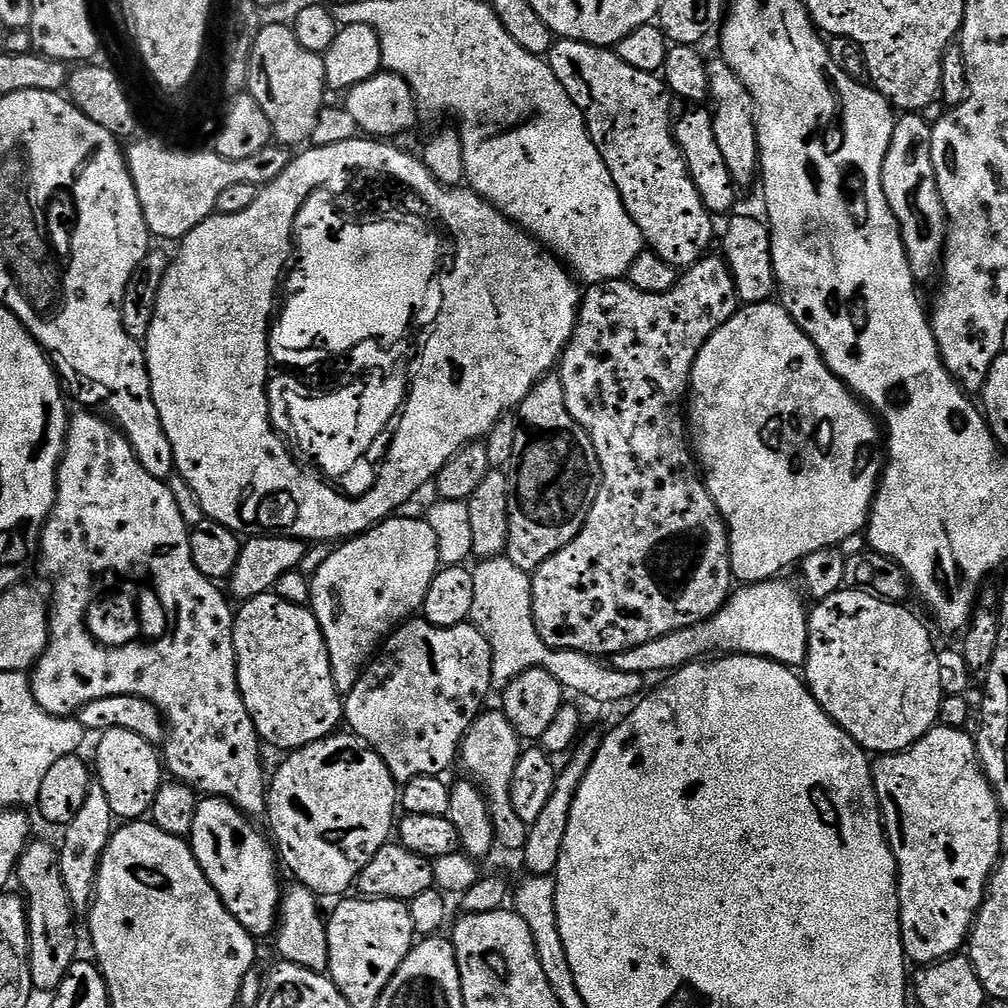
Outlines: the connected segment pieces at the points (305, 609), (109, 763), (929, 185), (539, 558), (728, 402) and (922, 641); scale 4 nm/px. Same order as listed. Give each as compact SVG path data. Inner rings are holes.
M275 591L243 601L239 607L232 626L236 680L240 684L240 697L256 727L256 735L265 745L273 744L283 750L305 748L333 735L339 729L336 727L342 724L342 696L334 686L324 635L311 607L286 602Z
M117 728L99 733L97 740L100 741L96 744L94 776L102 790L106 790L113 817L124 822L147 817L162 783L162 756L157 745L146 742L146 738L138 738L138 734L130 734L130 730Z
M904 114L897 119L886 158L882 162L882 190L900 227L914 278L918 282L935 281L942 268L948 238L948 215L942 206L934 174L932 125L925 122L923 115Z
M559 375L543 376L532 387L518 409L518 430L510 463L510 491L508 493L508 543L506 556L514 566L531 573L546 558L562 550L582 530L594 498L600 489L598 454L582 426L570 418L566 410L566 394Z
M765 302L762 304L750 304L741 307L735 314L729 318L728 321L722 325L722 327L712 335L711 338L704 343L702 350L698 354L698 358L694 362L692 367L692 383L690 385L690 399L686 404L686 424L690 429L690 447L694 453L695 459L698 461L699 471L702 473L702 479L706 487L708 487L708 493L710 498L716 504L716 509L722 514L724 519L724 525L728 527L728 549L730 550L730 562L732 563L732 575L741 585L746 584L760 584L764 580L771 580L779 577L783 568L799 565L800 561L804 560L810 554L814 554L818 550L823 548L835 548L843 545L843 540L851 538L855 532L863 533L868 523L868 513L872 511L872 499L876 497L876 490L880 483L881 475L884 471L886 463L886 452L882 447L882 428L878 423L877 417L873 415L867 404L852 392L846 385L844 385L834 373L832 373L826 366L826 362L821 358L820 351L814 346L814 342L802 329L794 322L794 318L791 316L783 304L779 302Z
M845 587L839 592L830 594L824 600L819 601L808 614L808 657L802 665L802 679L808 686L812 697L822 706L824 711L835 724L850 738L854 738L861 748L872 754L887 754L889 752L902 752L911 744L920 741L931 728L937 727L940 718L940 701L946 695L944 684L940 681L940 660L935 656L936 648L932 645L932 636L928 628L911 612L904 608L903 603L883 600L867 590L857 590Z

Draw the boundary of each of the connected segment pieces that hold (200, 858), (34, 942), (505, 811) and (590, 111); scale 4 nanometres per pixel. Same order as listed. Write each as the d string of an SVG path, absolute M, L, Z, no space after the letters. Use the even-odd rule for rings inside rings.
M210 796L196 805L190 843L198 866L202 866L202 874L206 874L232 917L252 937L271 937L278 924L282 895L282 883L276 877L278 856L269 837L255 832L252 824L235 804L220 796Z
M29 843L20 855L18 865L19 891L28 892L28 965L32 987L37 993L55 993L57 986L66 978L76 952L76 920L70 898L64 889L60 873L60 857L55 847L48 844ZM24 891L24 892L23 892Z
M481 711L469 726L460 744L458 764L459 767L464 767L464 772L468 775L465 777L480 789L491 819L495 816L518 816L518 810L514 810L512 801L512 783L514 770L520 761L522 737L517 734L515 726L504 717L503 711L488 711Z
M557 39L546 59L566 94L570 94L570 102L582 110L590 138L598 154L602 154L602 162L606 162L630 218L634 218L638 230L642 230L645 245L677 270L687 270L697 264L712 244L714 216L702 202L688 173L684 155L676 144L674 112L672 116L674 100L668 85L659 75L626 66L615 51L577 40Z

